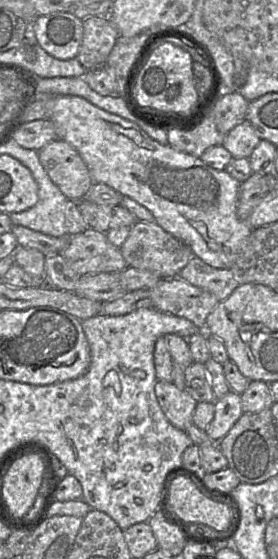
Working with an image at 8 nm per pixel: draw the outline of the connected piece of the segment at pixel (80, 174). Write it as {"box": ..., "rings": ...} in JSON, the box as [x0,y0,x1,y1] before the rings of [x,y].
{"box":[38,139,93,200],"rings":[[[57,139],[38,151],[49,177],[70,200],[82,200],[93,180],[79,153],[67,142]]]}

